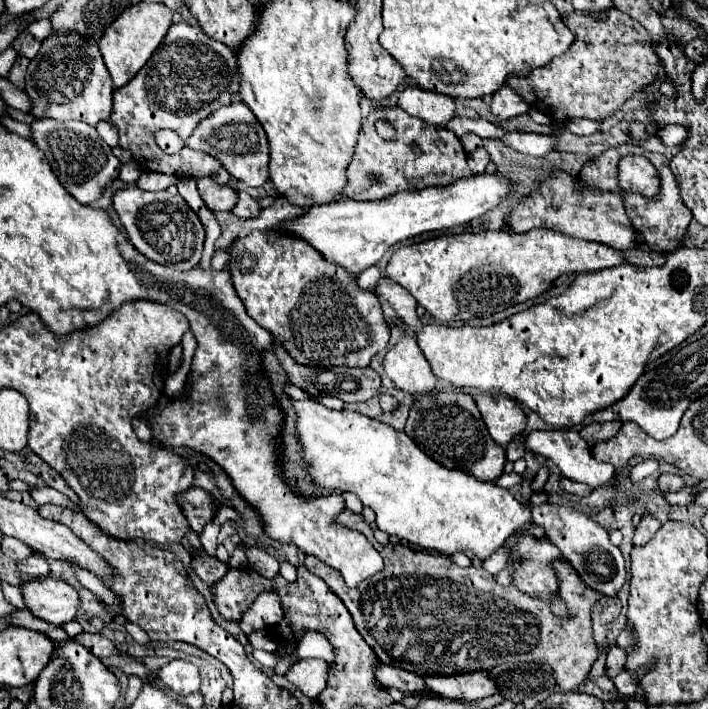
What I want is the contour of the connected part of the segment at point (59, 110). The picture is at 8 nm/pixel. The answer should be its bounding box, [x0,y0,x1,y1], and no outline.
[25,32,113,126]

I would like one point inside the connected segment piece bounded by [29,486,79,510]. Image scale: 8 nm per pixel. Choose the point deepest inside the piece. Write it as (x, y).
(41, 494)

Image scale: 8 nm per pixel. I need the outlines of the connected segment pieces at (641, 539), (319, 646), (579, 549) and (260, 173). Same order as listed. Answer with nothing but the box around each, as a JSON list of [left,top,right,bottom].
[[633,510,661,544],[294,632,333,664],[531,504,625,596],[185,102,269,186]]

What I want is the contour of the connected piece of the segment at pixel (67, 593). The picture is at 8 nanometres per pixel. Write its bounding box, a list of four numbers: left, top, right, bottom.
[21,578,79,624]

